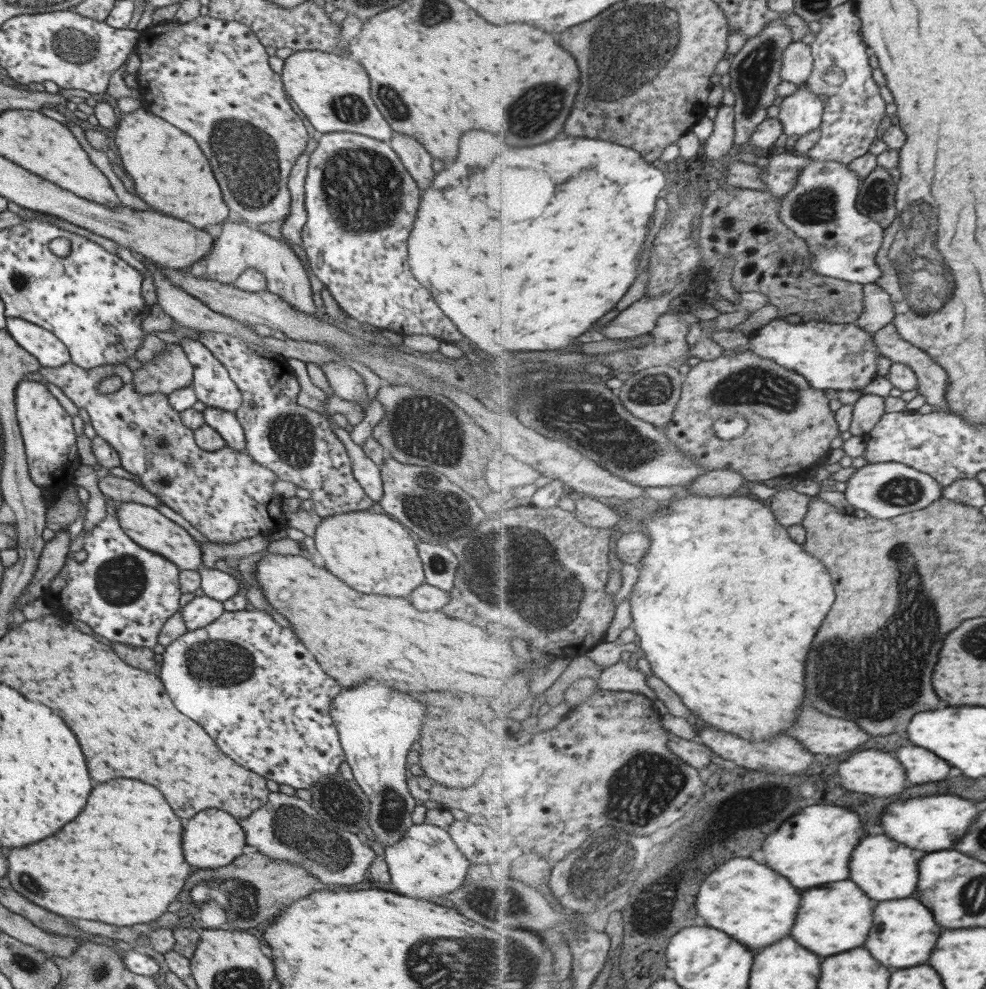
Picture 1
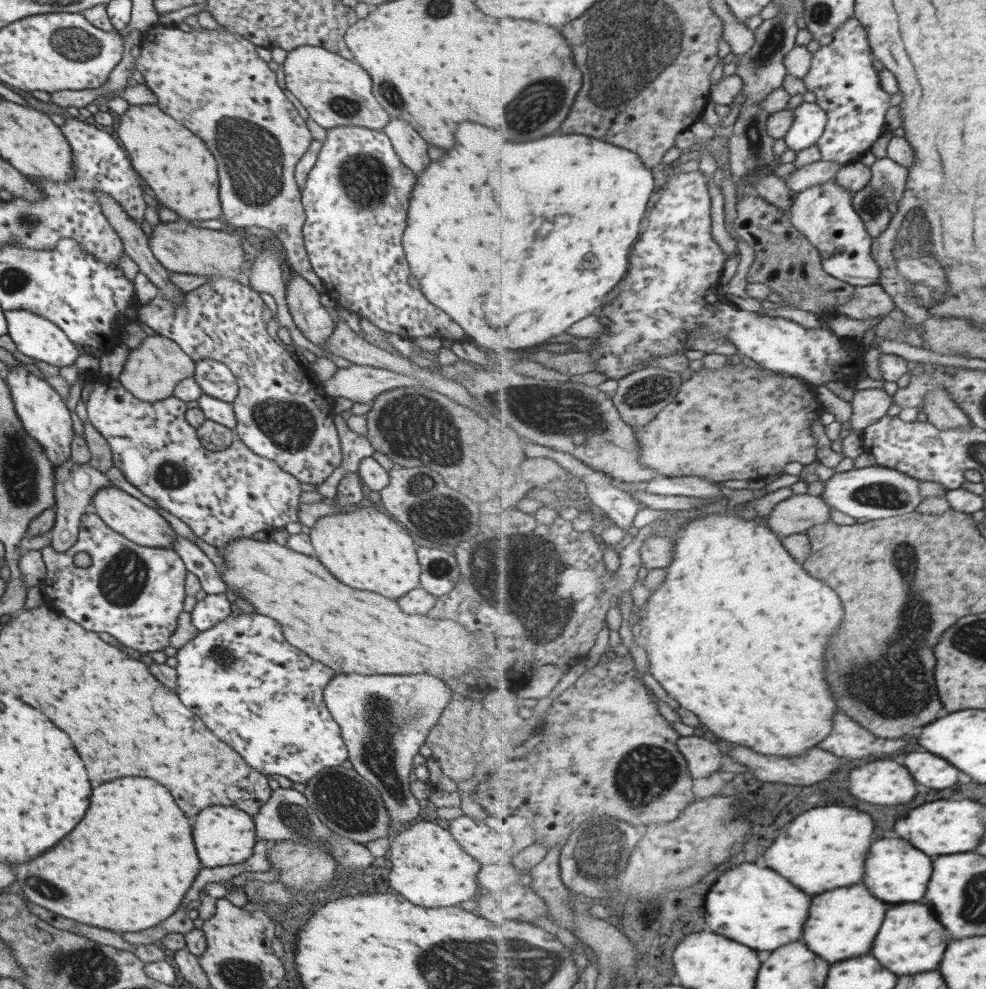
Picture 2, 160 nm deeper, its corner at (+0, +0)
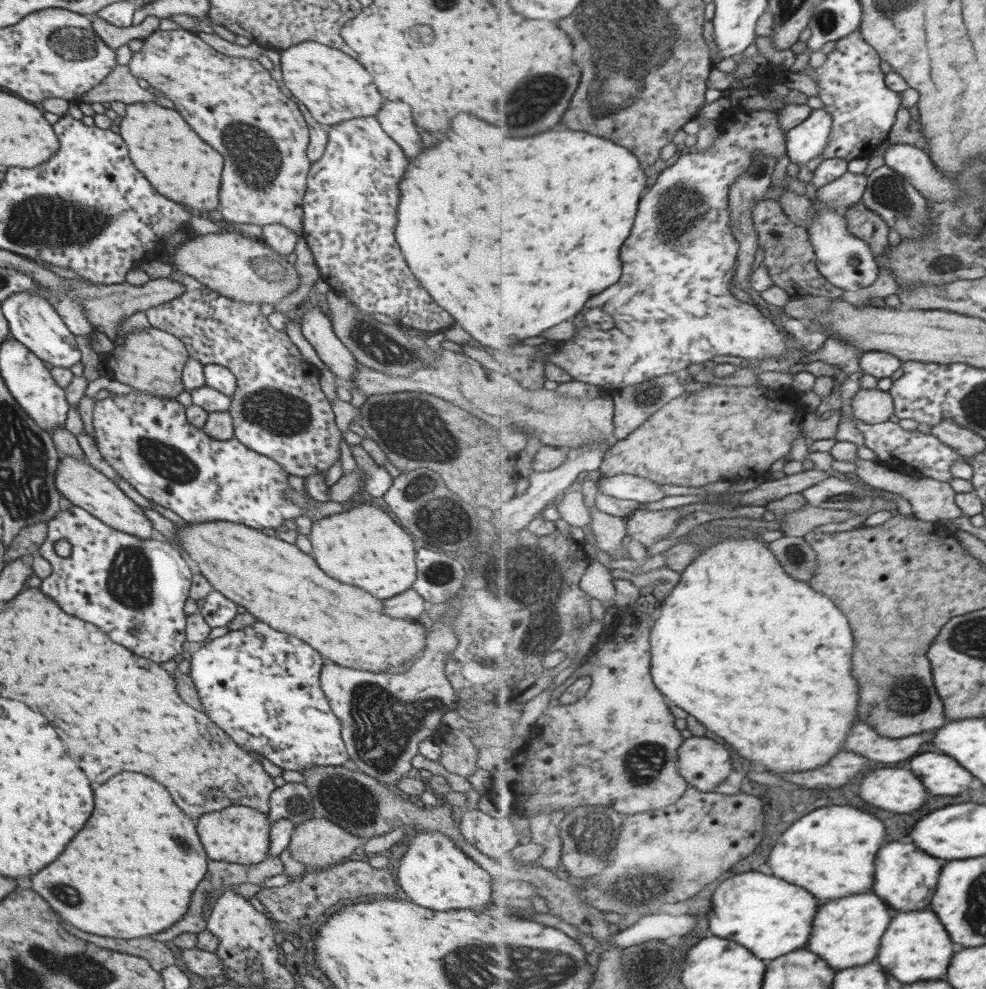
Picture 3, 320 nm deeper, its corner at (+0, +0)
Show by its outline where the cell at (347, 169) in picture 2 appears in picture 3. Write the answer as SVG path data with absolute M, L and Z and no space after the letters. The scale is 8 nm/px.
M359 117L327 127L327 144L319 160L311 163L307 172L302 198L302 234L313 256L317 270L336 293L343 293L347 302L363 313L385 314L395 320L397 327L414 328L425 334L447 329L453 318L441 310L420 282L405 266L404 256L394 239L397 182L405 172L407 160L396 142L389 138L375 117Z

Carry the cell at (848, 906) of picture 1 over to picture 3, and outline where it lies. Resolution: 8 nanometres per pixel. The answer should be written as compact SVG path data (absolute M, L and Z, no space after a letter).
M855 894L849 898L839 898L827 902L817 912L817 926L813 928L813 938L809 940L809 950L821 954L835 970L845 970L853 966L863 966L877 960L881 950L881 938L893 920L887 904L875 894Z

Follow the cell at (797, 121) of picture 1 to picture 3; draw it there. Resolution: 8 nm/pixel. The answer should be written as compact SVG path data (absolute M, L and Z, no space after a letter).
M821 108L815 109L805 122L789 130L788 157L791 161L801 168L822 156L829 144L832 126L832 114Z

